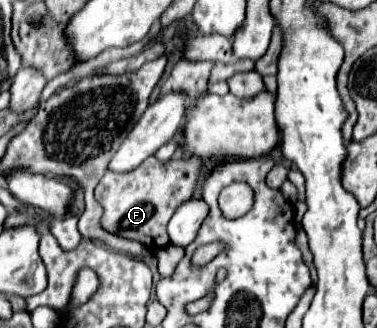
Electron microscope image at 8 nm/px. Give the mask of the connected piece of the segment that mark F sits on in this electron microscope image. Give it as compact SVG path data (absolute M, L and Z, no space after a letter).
M148 157L140 167L128 173L106 171L102 181L96 187L96 201L104 207L102 227L114 235L138 241L150 249L160 249L170 243L166 225L174 215L174 209L188 201L196 191L200 177L200 159L176 159L176 161L158 161Z

